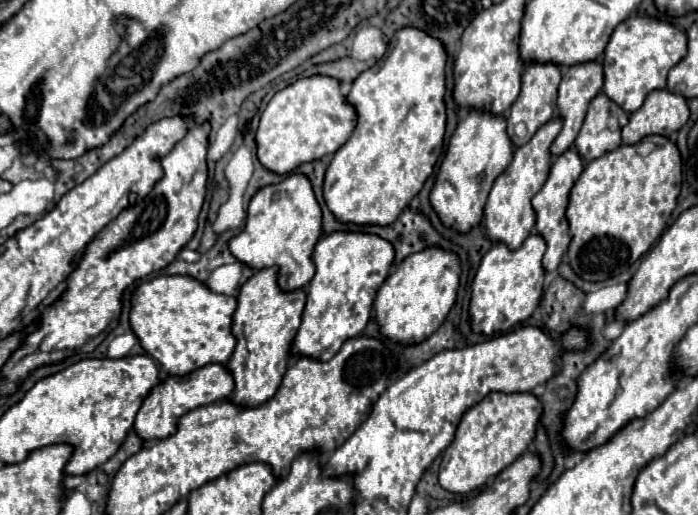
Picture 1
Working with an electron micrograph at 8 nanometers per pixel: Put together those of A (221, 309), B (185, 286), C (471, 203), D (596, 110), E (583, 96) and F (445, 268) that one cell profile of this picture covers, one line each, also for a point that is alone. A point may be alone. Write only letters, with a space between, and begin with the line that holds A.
A B
C
D
E
F

